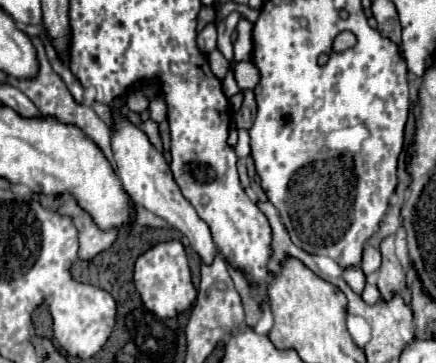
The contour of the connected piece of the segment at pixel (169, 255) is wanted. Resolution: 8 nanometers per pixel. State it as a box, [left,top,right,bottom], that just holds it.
[135,242,195,318]

